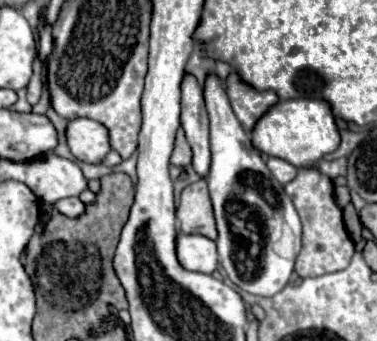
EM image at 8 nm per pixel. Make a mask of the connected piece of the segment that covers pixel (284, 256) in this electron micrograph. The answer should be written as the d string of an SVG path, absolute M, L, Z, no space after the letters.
M210 73L204 83L204 99L210 115L210 145L212 167L206 175L210 199L218 225L218 255L220 265L230 281L240 289L270 297L278 293L294 271L296 255L300 253L302 225L300 217L286 195L282 183L270 173L260 153L250 143L250 133L236 119L226 87L216 73Z

